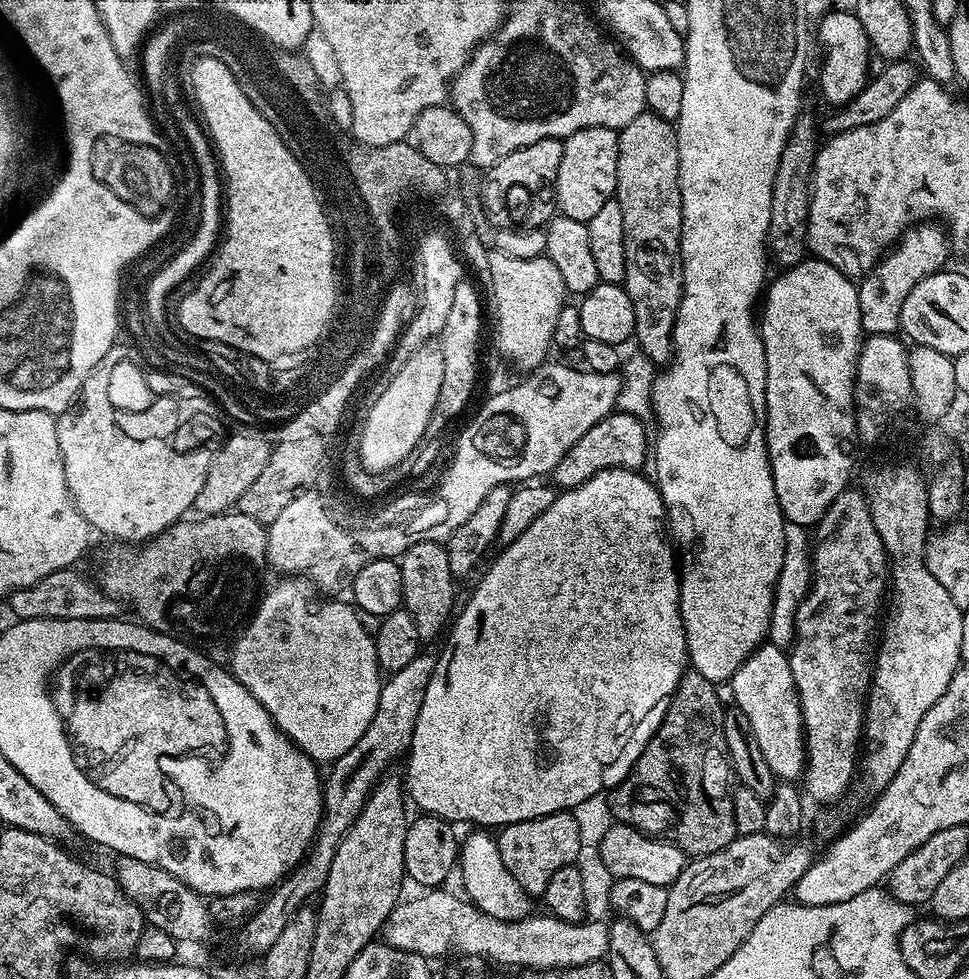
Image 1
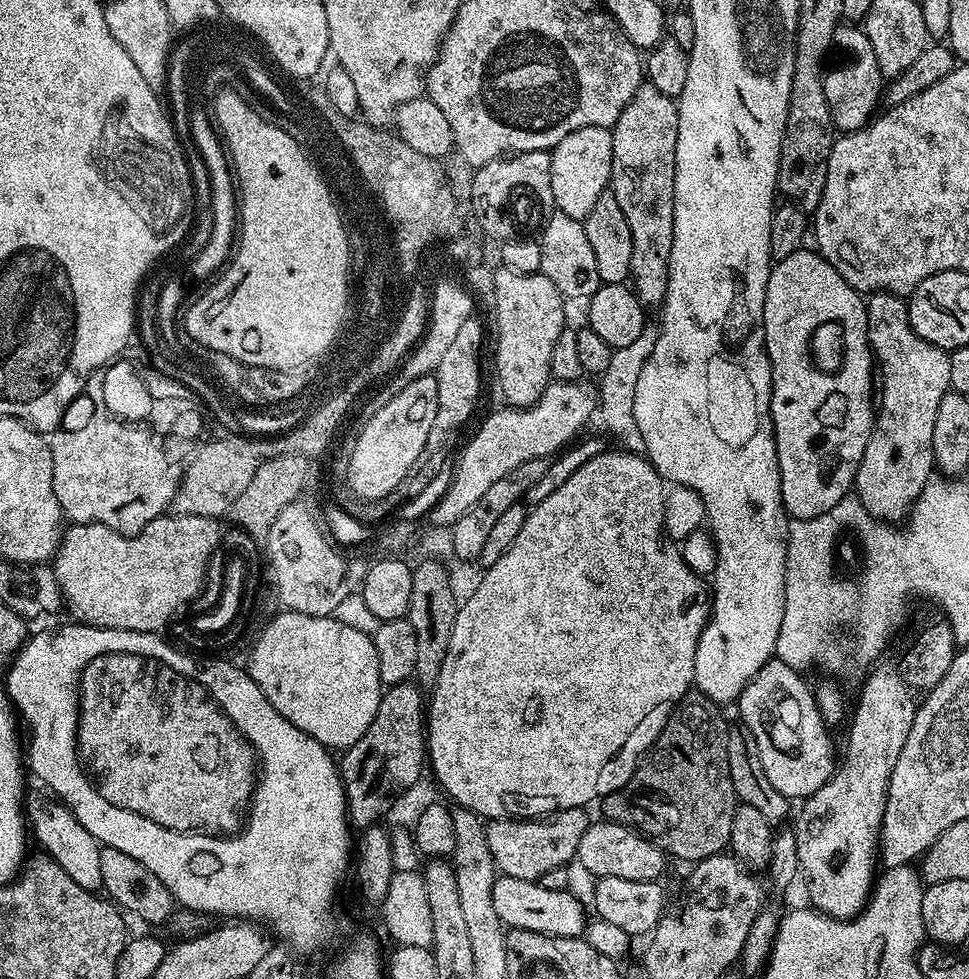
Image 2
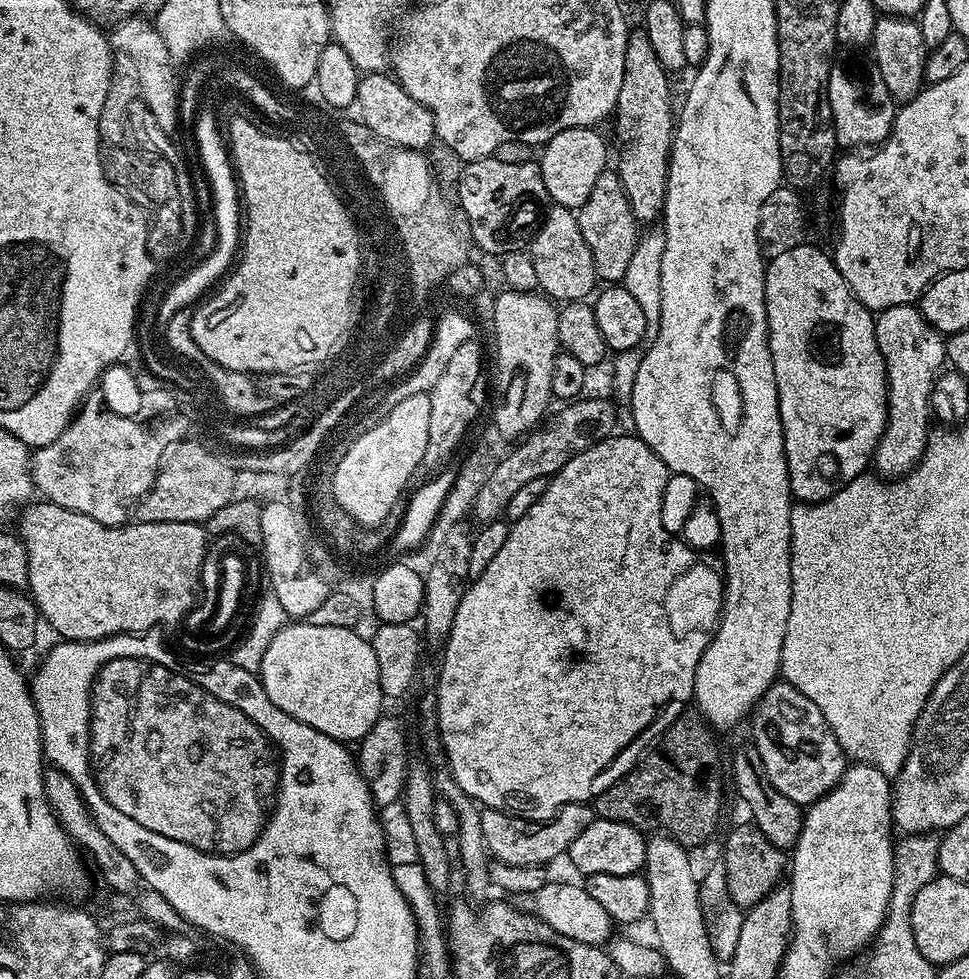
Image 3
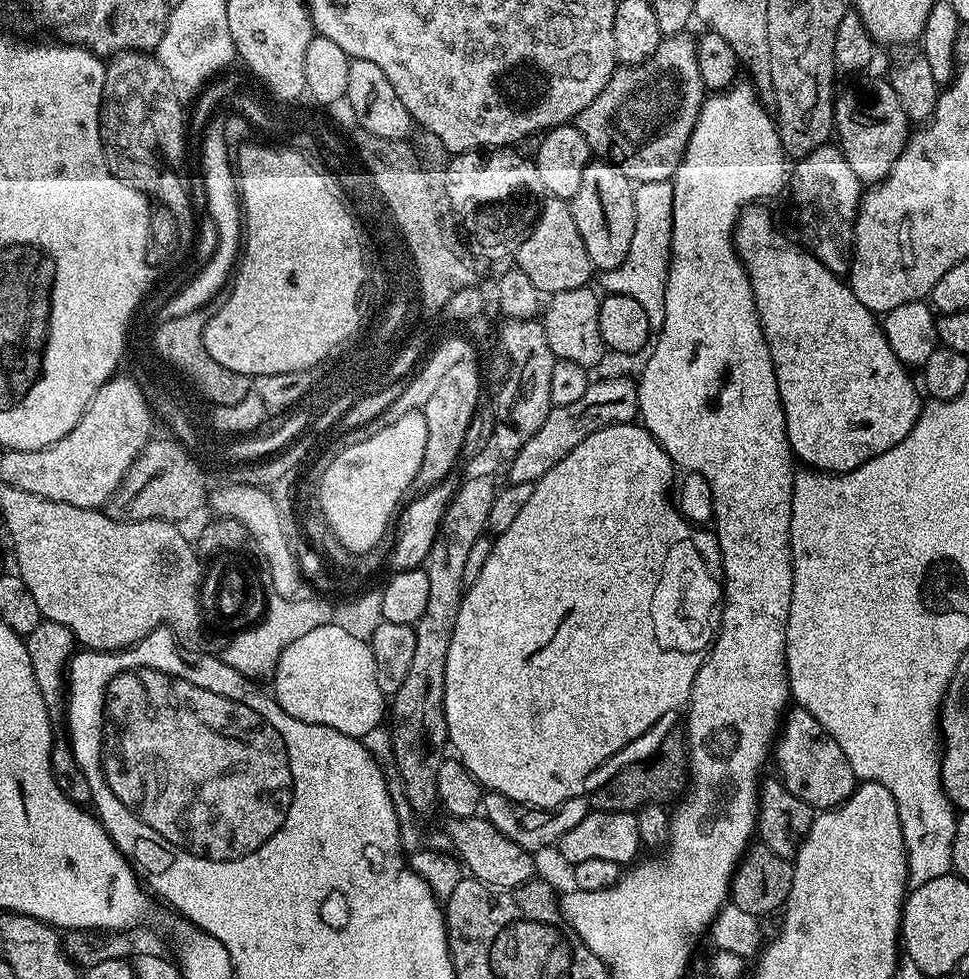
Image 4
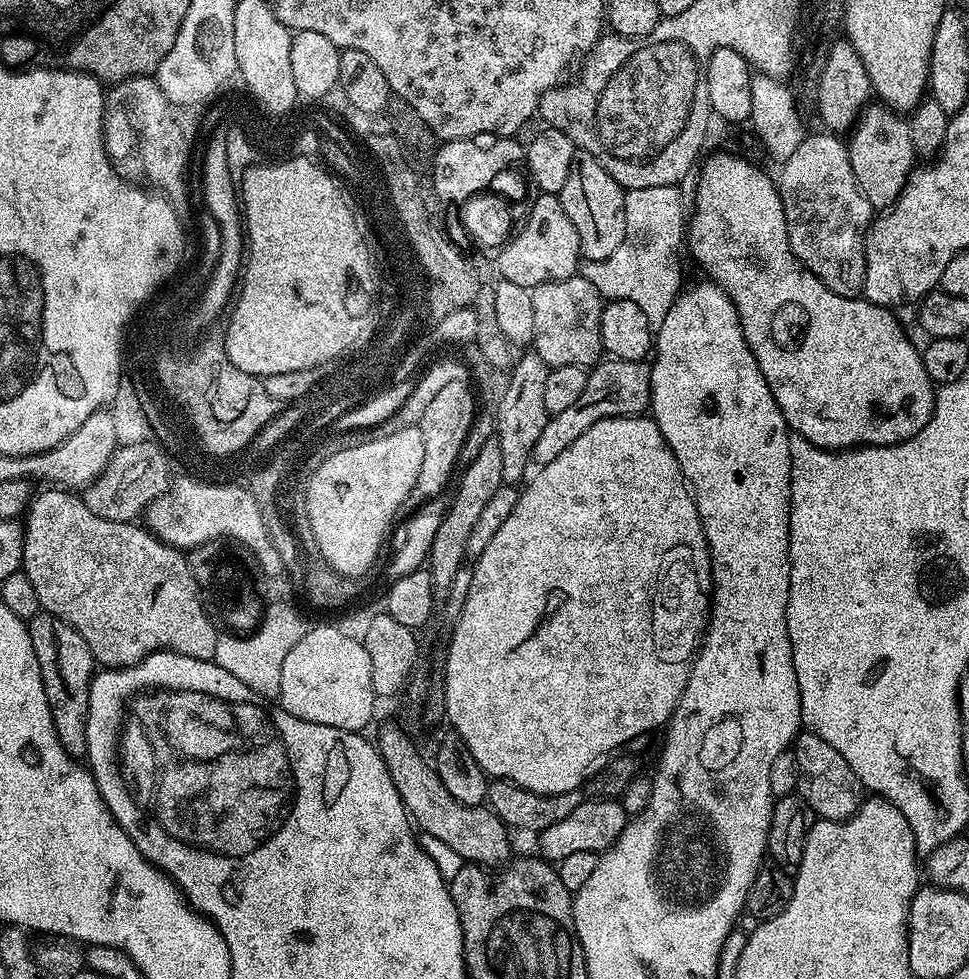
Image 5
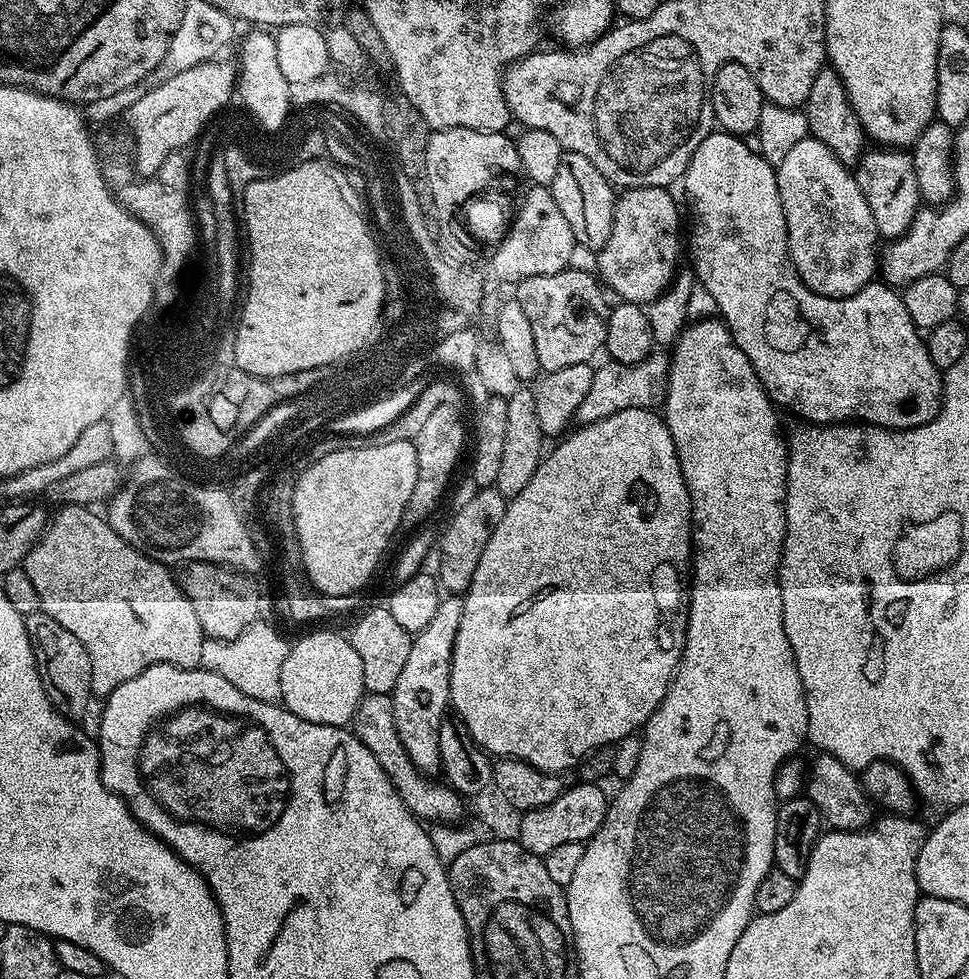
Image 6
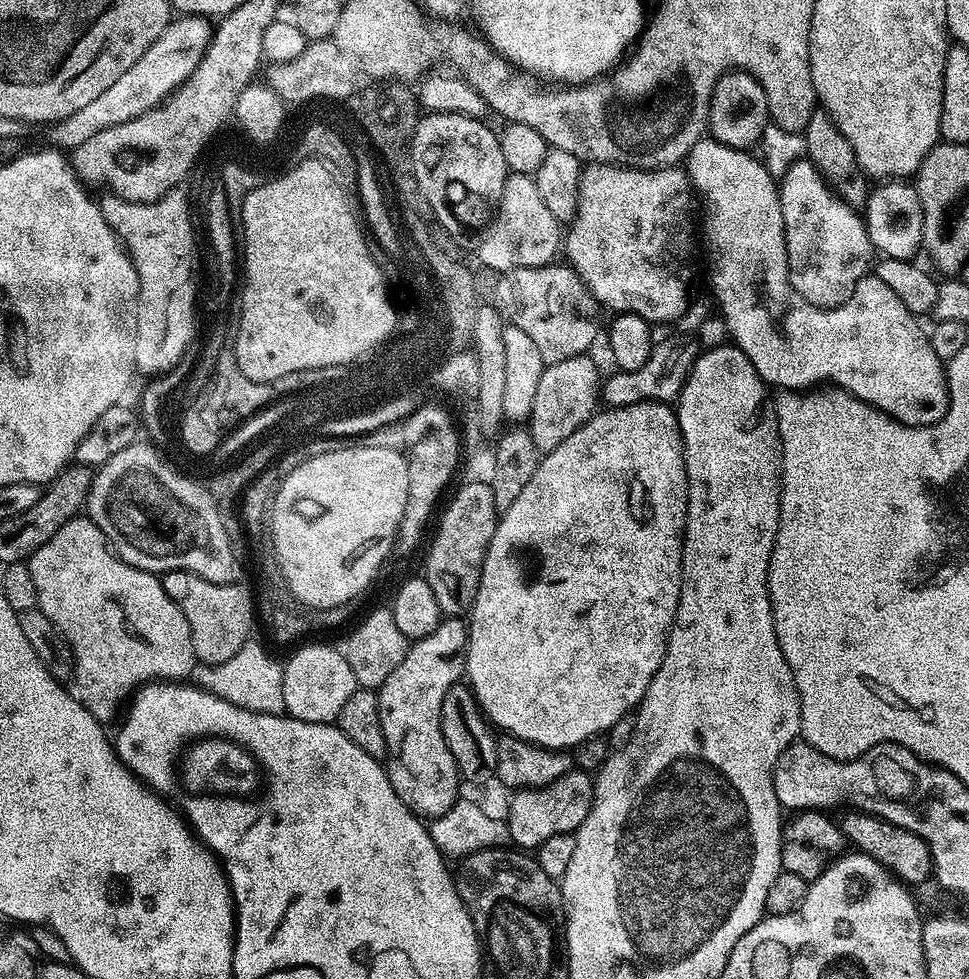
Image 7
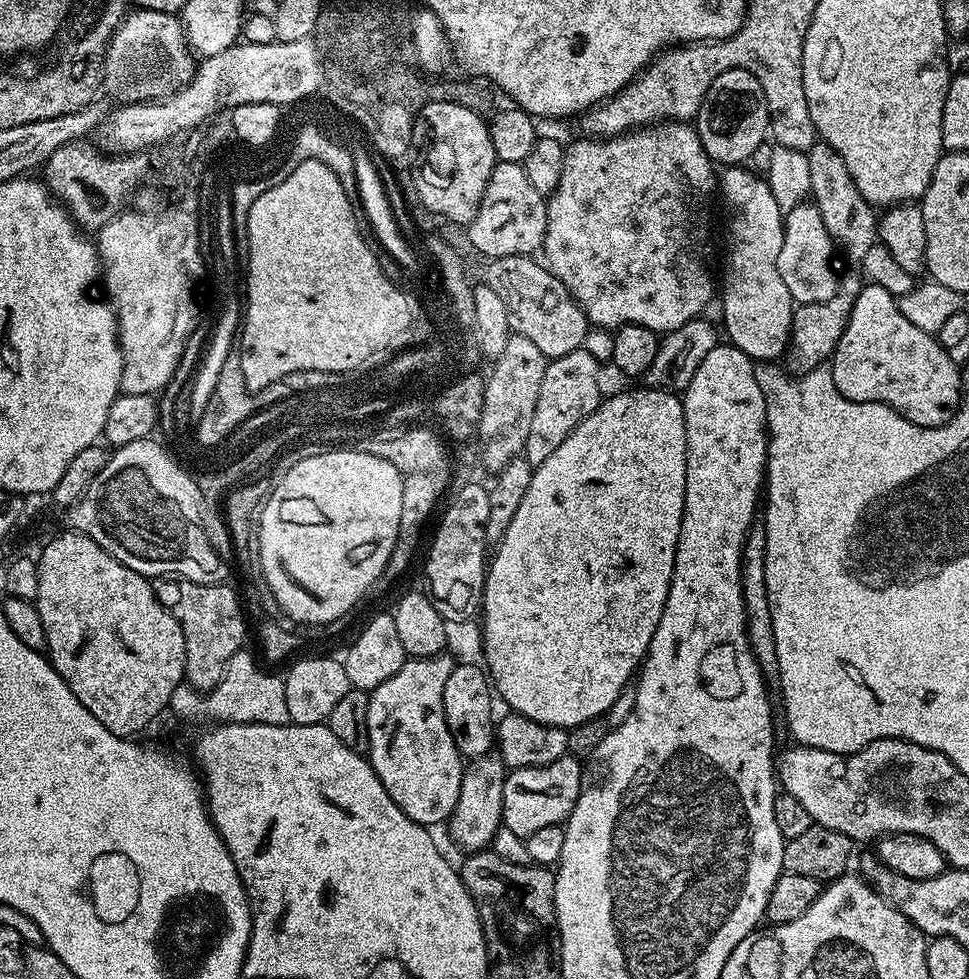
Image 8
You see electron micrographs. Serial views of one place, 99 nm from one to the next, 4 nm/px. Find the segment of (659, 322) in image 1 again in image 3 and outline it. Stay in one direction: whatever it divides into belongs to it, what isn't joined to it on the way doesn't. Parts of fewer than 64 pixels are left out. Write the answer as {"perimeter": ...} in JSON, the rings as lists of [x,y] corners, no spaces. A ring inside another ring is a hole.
{"perimeter":[[[643,31],[629,35],[626,46],[626,62],[622,90],[618,90],[618,102],[614,113],[616,140],[620,143],[620,168],[618,175],[622,190],[630,202],[634,218],[641,224],[659,221],[664,211],[664,199],[668,189],[668,161],[672,154],[674,108],[672,112],[672,88],[668,85],[670,73],[658,62],[654,46],[650,46]]]}

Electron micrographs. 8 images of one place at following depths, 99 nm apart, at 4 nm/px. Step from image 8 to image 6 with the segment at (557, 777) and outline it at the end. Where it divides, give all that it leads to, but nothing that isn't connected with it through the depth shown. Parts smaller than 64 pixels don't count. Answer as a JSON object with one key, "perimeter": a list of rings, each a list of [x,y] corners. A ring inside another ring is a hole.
{"perimeter":[[[573,783],[564,789],[561,796],[554,798],[550,806],[542,806],[523,813],[520,817],[519,841],[521,846],[530,854],[543,858],[546,854],[550,854],[550,850],[555,850],[566,842],[578,842],[579,844],[587,842],[600,829],[608,813],[610,800],[607,795],[604,797],[604,792],[600,787],[599,783]]]}

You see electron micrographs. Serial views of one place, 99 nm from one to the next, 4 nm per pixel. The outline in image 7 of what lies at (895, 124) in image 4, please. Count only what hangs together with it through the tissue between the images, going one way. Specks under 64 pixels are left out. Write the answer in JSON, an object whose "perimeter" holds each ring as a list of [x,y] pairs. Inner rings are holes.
{"perimeter":[[[888,178],[877,184],[869,191],[862,209],[872,246],[881,257],[912,260],[924,247],[924,211],[916,185],[904,178]]]}

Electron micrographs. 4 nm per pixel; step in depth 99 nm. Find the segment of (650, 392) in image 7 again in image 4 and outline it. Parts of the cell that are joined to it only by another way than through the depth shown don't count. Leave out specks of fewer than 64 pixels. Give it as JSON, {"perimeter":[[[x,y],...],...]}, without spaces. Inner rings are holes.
{"perimeter":[[[632,376],[598,380],[589,383],[586,394],[582,394],[578,402],[570,406],[553,407],[546,422],[542,422],[542,427],[538,429],[538,434],[534,434],[534,438],[530,438],[530,442],[526,442],[526,446],[513,455],[506,468],[507,483],[533,485],[542,478],[542,474],[546,474],[546,470],[558,466],[558,462],[562,462],[562,458],[566,458],[566,454],[578,446],[578,442],[590,438],[594,430],[602,430],[611,424],[633,423],[640,411],[636,385],[637,381]]]}

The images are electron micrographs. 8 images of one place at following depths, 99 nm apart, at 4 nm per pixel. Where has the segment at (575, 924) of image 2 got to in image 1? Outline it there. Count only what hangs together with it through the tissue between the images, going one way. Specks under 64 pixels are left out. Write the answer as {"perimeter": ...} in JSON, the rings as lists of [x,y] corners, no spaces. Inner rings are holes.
{"perimeter":[[[472,830],[469,832],[472,833],[470,833],[468,837],[466,835],[463,837],[462,843],[460,845],[460,859],[458,861],[458,876],[461,876],[461,878],[464,879],[464,889],[462,889],[463,895],[467,897],[467,899],[472,901],[472,905],[475,908],[482,910],[490,918],[498,918],[499,920],[521,920],[522,918],[533,915],[533,897],[529,896],[526,890],[522,890],[522,886],[518,886],[518,882],[514,878],[514,874],[510,874],[510,870],[506,870],[506,862],[502,862],[502,854],[500,853],[498,846],[496,845],[496,836],[492,834],[490,834],[490,836],[487,836],[487,834],[484,833],[487,831],[484,830]]]}

